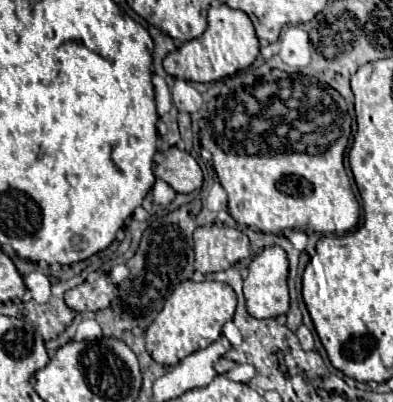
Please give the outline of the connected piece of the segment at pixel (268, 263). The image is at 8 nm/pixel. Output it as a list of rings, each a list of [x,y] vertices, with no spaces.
[[[270,246],[262,250],[248,266],[248,278],[244,280],[244,296],[248,312],[254,318],[276,318],[290,310],[288,294],[288,256],[280,246]]]

